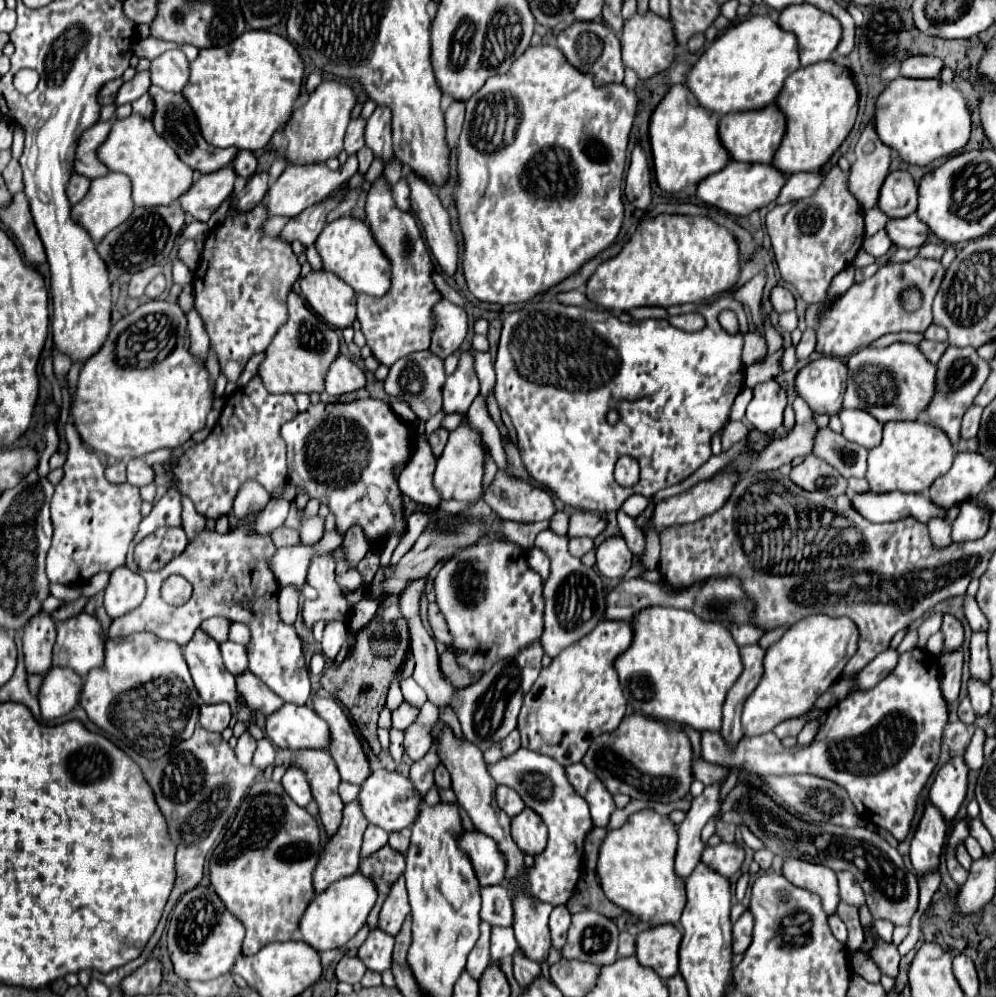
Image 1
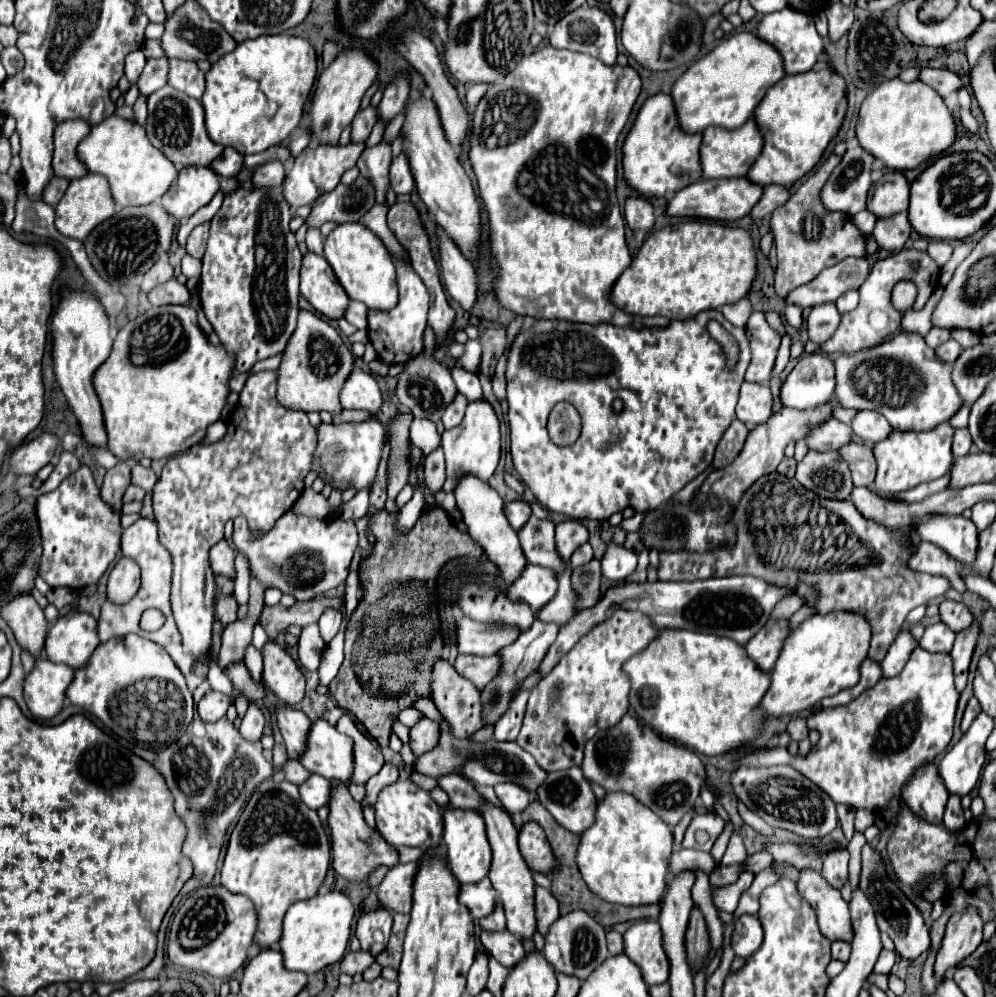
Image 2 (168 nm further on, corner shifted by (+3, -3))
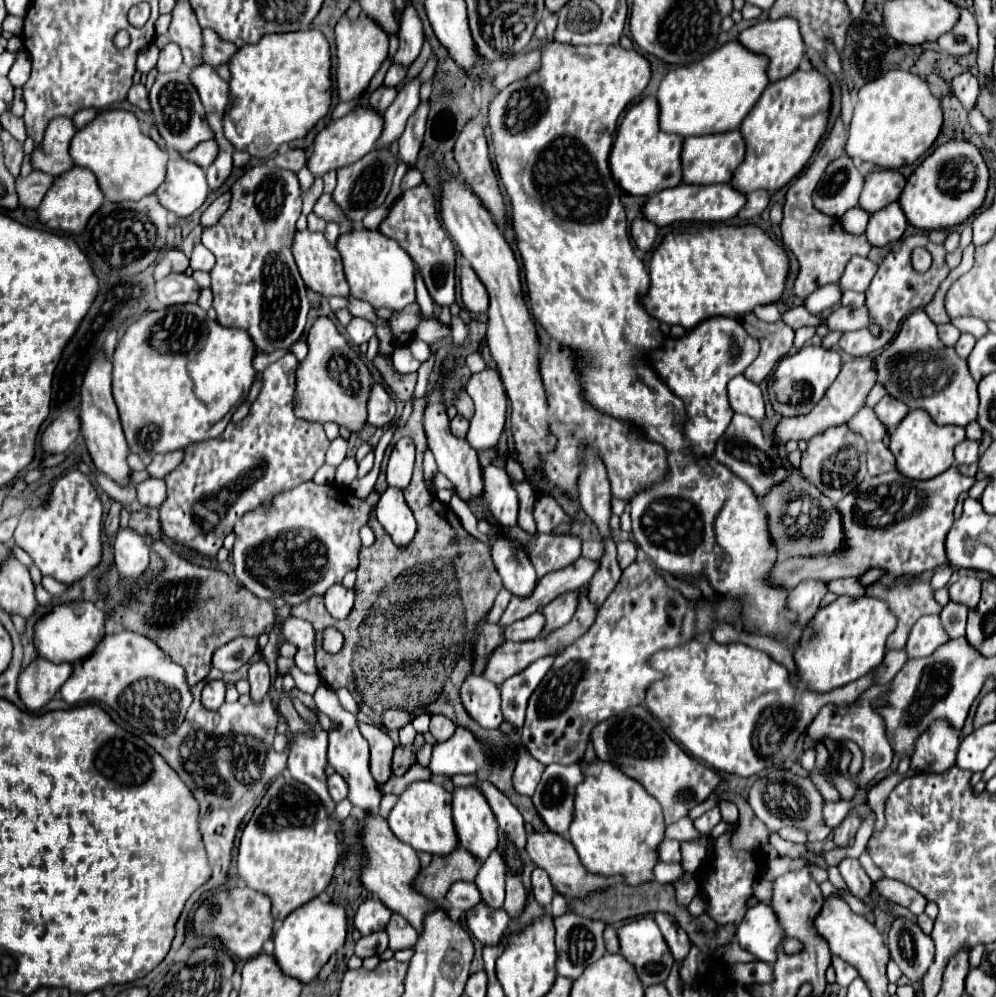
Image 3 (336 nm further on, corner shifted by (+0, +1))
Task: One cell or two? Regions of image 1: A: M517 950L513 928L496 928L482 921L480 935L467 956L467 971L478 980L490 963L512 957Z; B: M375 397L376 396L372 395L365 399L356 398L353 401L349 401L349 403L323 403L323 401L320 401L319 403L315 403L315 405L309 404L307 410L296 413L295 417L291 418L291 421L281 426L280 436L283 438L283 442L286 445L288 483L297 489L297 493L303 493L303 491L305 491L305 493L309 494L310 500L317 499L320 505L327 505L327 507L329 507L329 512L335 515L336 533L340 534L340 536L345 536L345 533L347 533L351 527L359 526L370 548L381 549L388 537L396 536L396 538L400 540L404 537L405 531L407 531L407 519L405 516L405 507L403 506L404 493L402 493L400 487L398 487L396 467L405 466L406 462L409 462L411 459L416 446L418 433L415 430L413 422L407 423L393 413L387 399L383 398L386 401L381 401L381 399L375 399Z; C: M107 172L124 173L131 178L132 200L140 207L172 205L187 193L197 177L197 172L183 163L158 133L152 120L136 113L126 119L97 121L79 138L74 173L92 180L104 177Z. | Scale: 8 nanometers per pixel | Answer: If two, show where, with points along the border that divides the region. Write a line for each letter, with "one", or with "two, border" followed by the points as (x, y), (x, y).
A: two, border (492, 927), (489, 937), (490, 962)
B: one
C: two, border (113, 120), (104, 143), (97, 151), (98, 157), (107, 166), (109, 171)

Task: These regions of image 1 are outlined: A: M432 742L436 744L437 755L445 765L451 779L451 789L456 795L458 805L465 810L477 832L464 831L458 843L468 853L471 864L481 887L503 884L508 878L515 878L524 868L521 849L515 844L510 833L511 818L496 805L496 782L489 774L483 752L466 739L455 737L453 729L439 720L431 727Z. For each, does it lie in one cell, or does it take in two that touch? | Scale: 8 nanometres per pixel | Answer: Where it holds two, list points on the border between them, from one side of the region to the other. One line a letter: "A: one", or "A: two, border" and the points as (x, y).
A: two, border (477, 831), (489, 835), (498, 845), (506, 860), (505, 876), (507, 878)

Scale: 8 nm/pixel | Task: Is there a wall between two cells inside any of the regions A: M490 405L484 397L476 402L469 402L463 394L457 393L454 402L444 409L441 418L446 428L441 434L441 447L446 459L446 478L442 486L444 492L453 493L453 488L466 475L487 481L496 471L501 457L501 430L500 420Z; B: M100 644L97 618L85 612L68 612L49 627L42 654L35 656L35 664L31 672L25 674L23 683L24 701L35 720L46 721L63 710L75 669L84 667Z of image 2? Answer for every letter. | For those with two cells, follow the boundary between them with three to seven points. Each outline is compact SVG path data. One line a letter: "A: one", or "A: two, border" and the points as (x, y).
A: two, border (469, 402), (460, 423), (446, 429)
B: two, border (42, 654), (47, 659), (65, 663), (74, 669)

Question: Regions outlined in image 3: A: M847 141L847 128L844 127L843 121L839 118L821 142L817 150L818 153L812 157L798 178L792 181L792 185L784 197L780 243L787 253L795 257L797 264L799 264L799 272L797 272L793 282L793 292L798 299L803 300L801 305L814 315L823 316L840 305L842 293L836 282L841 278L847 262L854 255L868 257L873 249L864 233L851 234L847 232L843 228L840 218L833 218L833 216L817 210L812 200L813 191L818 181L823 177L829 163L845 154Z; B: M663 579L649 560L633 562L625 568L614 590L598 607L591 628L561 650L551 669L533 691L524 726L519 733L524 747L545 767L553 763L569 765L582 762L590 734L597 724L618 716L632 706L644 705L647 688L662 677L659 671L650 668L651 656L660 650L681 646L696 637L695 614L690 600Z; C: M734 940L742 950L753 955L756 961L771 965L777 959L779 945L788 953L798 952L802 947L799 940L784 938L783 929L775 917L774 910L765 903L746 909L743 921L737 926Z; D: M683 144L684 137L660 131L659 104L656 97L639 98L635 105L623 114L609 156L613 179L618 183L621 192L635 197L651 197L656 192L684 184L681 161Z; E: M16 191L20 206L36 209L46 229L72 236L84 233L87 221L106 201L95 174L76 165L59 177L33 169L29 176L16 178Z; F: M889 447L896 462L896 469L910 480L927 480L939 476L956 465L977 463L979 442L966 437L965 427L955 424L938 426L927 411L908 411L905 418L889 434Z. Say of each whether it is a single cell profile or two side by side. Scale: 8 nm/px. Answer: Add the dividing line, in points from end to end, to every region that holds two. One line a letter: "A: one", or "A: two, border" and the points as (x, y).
A: two, border (835, 283), (827, 283), (817, 287), (803, 300)
B: one
C: one
D: one
E: two, border (55, 177), (45, 193), (36, 209)
F: two, border (965, 436), (953, 449), (955, 463)

